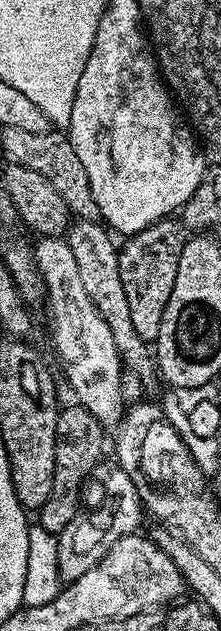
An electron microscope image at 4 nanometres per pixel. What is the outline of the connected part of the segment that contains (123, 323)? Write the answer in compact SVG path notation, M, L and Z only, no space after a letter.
M80 218L70 224L65 236L65 240L75 255L84 290L93 301L103 321L109 326L115 345L121 354L124 368L135 373L144 388L151 389L155 379L157 383L157 367L148 344L137 337L133 321L130 320L129 303L126 300L120 277L119 249L117 245L115 247L111 238L113 238L112 234L104 224L96 220Z

